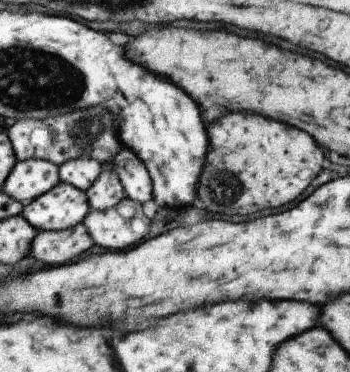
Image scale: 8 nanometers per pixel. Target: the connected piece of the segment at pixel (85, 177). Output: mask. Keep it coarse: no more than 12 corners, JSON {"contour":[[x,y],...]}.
{"contour":[[89,157],[59,166],[62,183],[86,192],[104,167]]}

